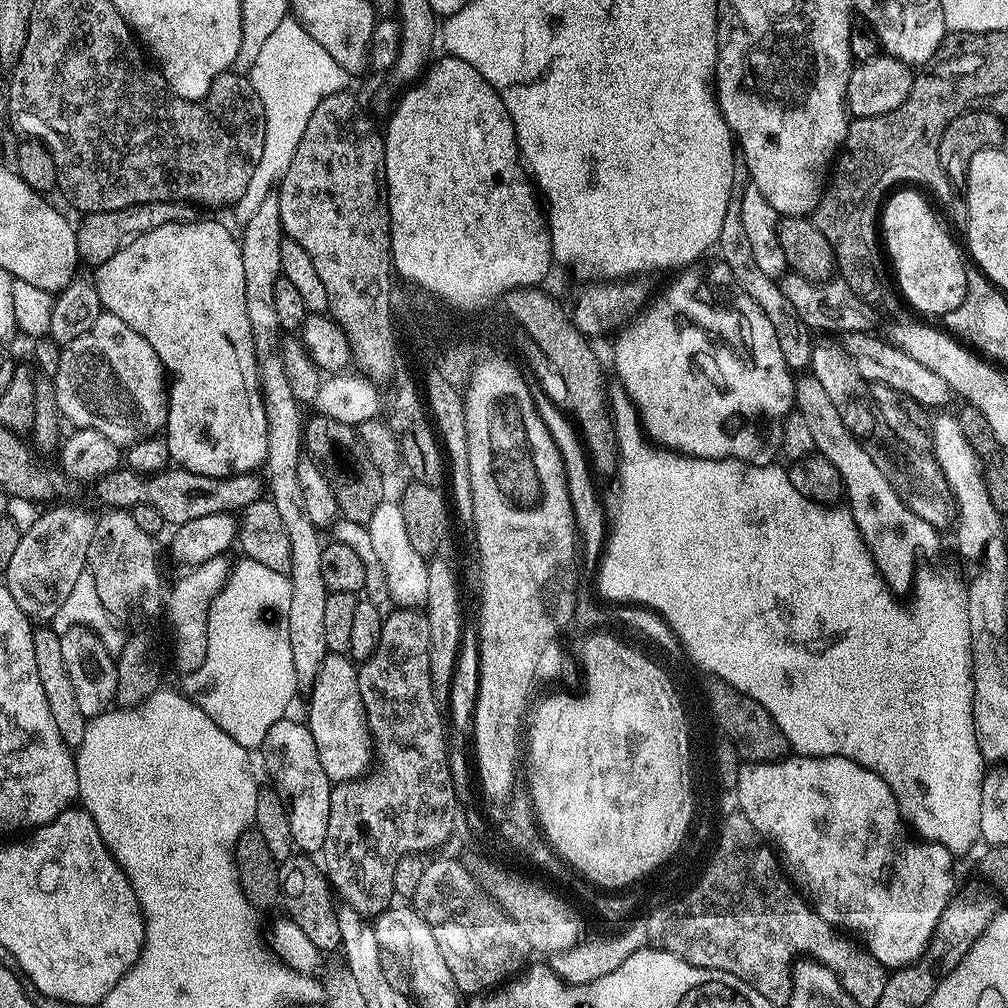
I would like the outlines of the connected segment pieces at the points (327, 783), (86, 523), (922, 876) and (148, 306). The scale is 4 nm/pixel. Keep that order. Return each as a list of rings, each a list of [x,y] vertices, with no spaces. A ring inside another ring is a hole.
[[[285,718],[270,726],[262,745],[264,768],[268,771],[271,787],[284,799],[290,818],[290,834],[293,845],[301,853],[316,854],[326,842],[326,826],[330,826],[330,794],[334,784],[328,779],[322,762],[318,759],[318,746],[314,746],[314,734],[307,723],[300,724],[293,718]]]
[[[72,504],[56,506],[40,515],[20,536],[17,549],[4,569],[4,583],[18,606],[30,612],[38,608],[54,608],[66,600],[74,590],[78,578],[86,571],[90,542],[93,541],[97,517],[91,512]]]
[[[792,754],[779,760],[745,763],[737,774],[737,784],[734,791],[735,798],[740,803],[740,808],[738,808],[739,815],[750,818],[754,830],[758,830],[758,834],[764,837],[765,841],[775,849],[793,885],[807,897],[812,907],[816,909],[816,913],[825,922],[835,926],[837,929],[847,930],[849,933],[857,932],[857,934],[852,934],[859,937],[863,947],[868,949],[869,954],[874,958],[878,958],[878,962],[889,970],[895,970],[904,967],[905,964],[914,963],[928,948],[934,930],[938,926],[938,918],[942,918],[946,906],[954,898],[955,892],[952,892],[956,888],[956,880],[952,877],[952,860],[954,860],[954,856],[953,853],[946,850],[946,846],[921,842],[910,835],[909,829],[900,815],[900,807],[896,805],[896,799],[890,790],[890,786],[886,786],[886,782],[882,782],[882,778],[878,778],[878,774],[866,770],[858,762],[847,760],[841,756]]]
[[[193,218],[173,224],[163,224],[134,236],[120,245],[118,251],[95,269],[94,283],[98,290],[100,307],[109,316],[122,318],[130,330],[138,330],[150,346],[154,346],[154,354],[164,363],[165,369],[176,377],[171,377],[168,390],[168,422],[166,439],[168,455],[181,468],[190,472],[201,472],[207,476],[231,476],[237,472],[252,472],[259,469],[266,458],[265,410],[260,398],[260,387],[256,382],[256,359],[253,356],[254,342],[250,334],[250,320],[246,318],[245,275],[242,274],[242,250],[240,241],[224,224],[216,220],[199,220]]]

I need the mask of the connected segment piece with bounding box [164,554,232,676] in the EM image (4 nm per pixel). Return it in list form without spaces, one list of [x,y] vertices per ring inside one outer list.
[[[221,554],[210,558],[207,562],[200,563],[196,568],[189,569],[186,573],[183,573],[184,576],[175,584],[169,596],[167,593],[164,615],[166,614],[169,624],[172,658],[181,675],[185,676],[194,670],[198,670],[198,667],[202,666],[202,662],[205,661],[206,645],[209,642],[209,608],[214,598],[223,590],[225,583],[228,581],[228,576],[232,569],[232,564],[228,562],[228,558],[227,555]]]

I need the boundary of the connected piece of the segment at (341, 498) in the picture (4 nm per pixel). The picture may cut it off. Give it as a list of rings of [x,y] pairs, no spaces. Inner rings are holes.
[[[312,414],[312,417],[307,417],[304,425],[302,444],[307,455],[330,482],[339,515],[350,522],[367,526],[370,518],[374,518],[374,510],[378,510],[380,501],[385,499],[386,480],[380,475],[374,462],[370,462],[355,427],[346,422],[338,422],[338,418]]]

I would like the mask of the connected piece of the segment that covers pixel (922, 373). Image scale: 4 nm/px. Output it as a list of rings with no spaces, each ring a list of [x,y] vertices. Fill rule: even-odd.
[[[871,331],[849,332],[843,337],[842,348],[852,360],[852,369],[869,385],[885,384],[898,390],[913,405],[925,410],[940,408],[950,397],[950,390],[943,378],[938,378],[934,370],[922,366],[922,362],[914,362],[910,354],[906,354],[887,339],[879,340]]]

